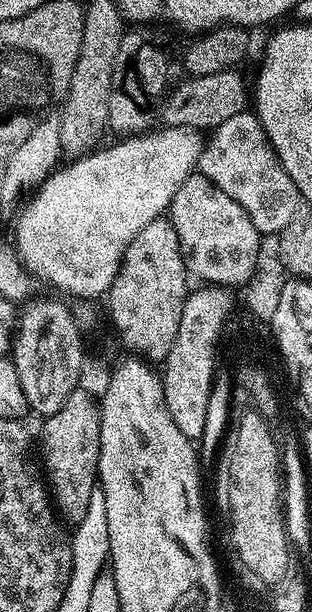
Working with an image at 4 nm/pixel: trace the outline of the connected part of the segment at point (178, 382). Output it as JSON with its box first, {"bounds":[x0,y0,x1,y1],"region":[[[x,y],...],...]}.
{"bounds":[162,286,229,442],"region":[[[200,286],[200,289],[189,291],[182,306],[182,322],[178,322],[178,338],[170,346],[170,354],[162,364],[162,379],[166,406],[174,426],[186,434],[186,438],[196,442],[206,435],[208,428],[208,399],[212,396],[212,375],[218,357],[212,352],[216,330],[224,312],[228,311],[229,289],[224,286]]]}

